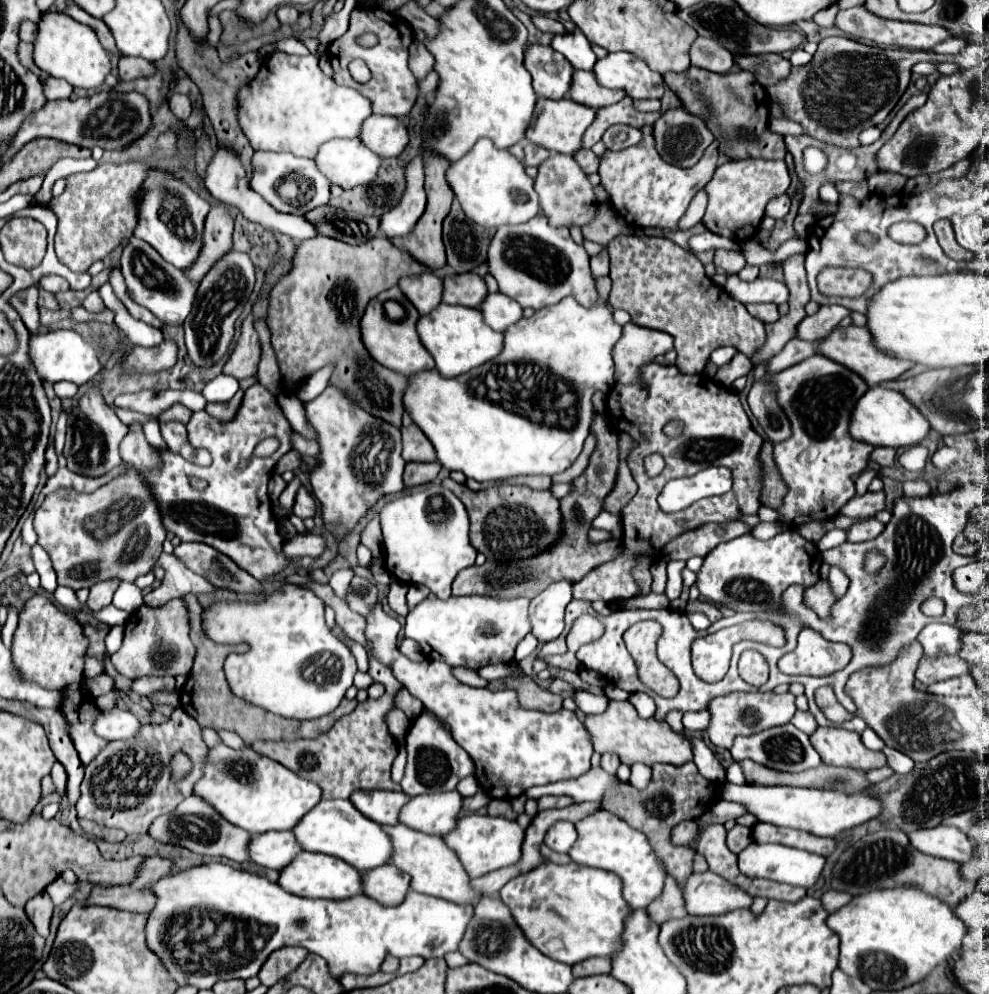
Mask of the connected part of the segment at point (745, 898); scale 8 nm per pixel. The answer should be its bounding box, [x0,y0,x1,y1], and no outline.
[684,871,754,915]

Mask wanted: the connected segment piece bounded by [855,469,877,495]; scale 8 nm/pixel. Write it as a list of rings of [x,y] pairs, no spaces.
[[[866,469],[864,471],[869,471],[869,472],[861,473],[860,476],[855,481],[856,495],[865,494],[868,491],[868,487],[872,479],[874,479],[874,477],[876,477],[877,475],[877,472],[872,469]]]

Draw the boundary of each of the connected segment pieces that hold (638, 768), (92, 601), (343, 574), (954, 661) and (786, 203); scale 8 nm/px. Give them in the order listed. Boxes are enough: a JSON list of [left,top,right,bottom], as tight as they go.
[[630,763,652,791],[86,579,118,609],[330,569,354,601],[916,655,970,685],[766,195,790,219]]

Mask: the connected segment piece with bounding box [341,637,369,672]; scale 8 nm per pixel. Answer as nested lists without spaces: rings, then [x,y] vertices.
[[[348,637],[341,639],[341,641],[350,649],[351,653],[354,655],[358,670],[362,672],[368,672],[368,655],[364,647]]]

